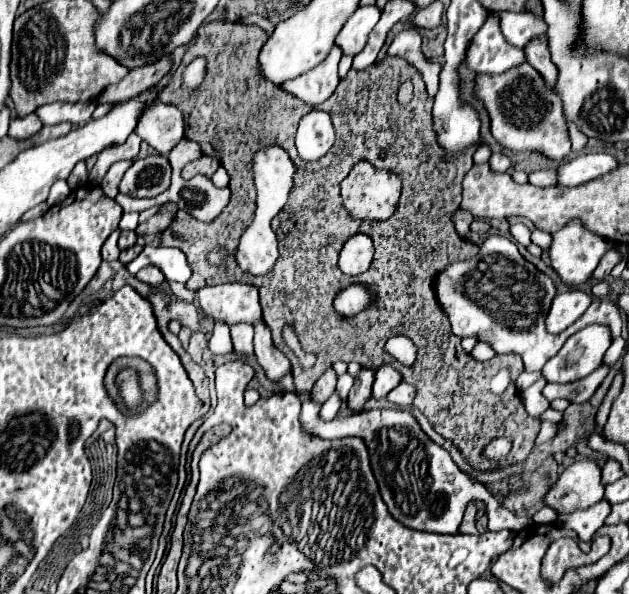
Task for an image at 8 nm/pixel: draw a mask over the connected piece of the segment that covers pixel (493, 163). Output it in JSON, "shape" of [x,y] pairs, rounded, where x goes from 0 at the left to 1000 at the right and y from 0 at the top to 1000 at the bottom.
{"shape":[[[782,258],[782,264],[779,264],[779,285],[785,288],[785,291],[801,291],[801,288],[808,288],[808,281],[814,278],[811,274],[811,268],[801,261],[801,258]]]}

